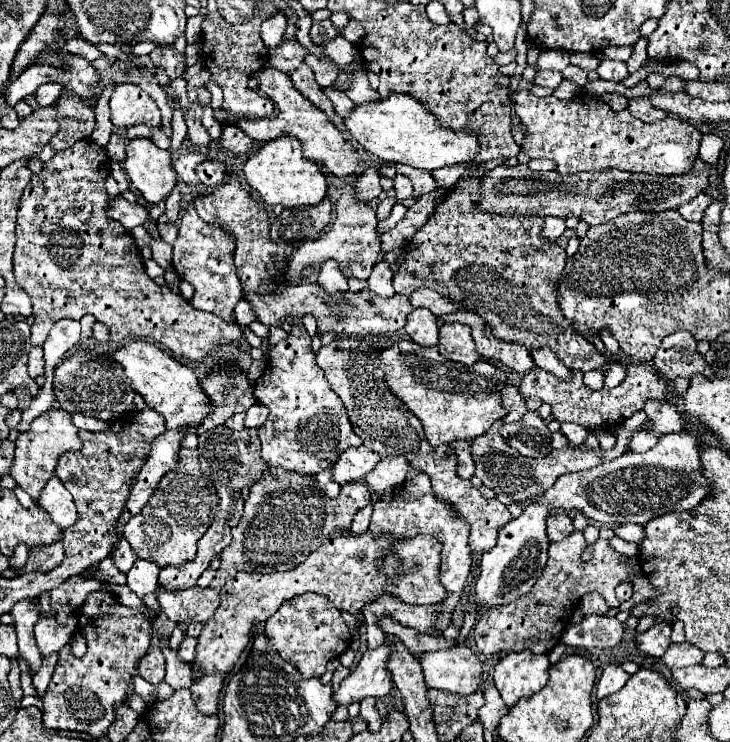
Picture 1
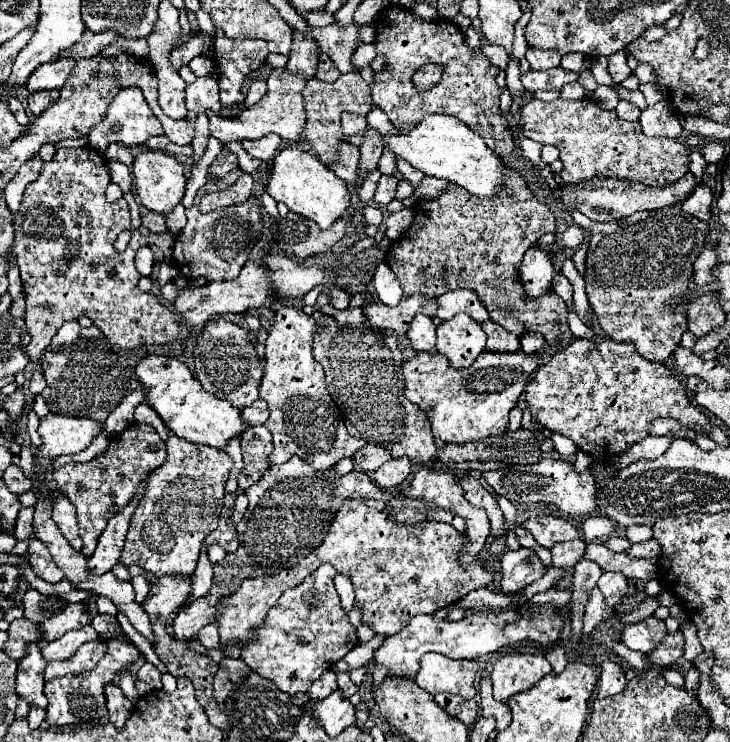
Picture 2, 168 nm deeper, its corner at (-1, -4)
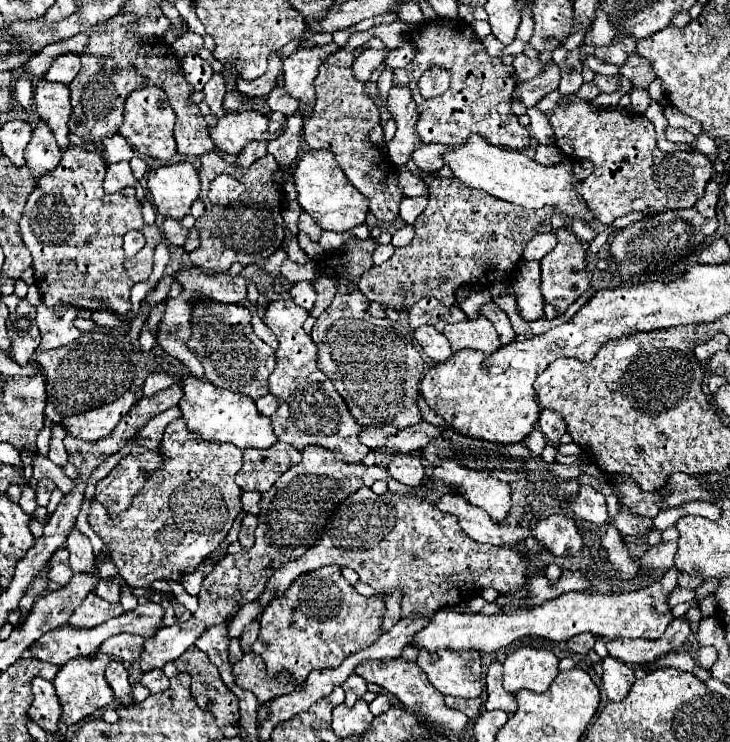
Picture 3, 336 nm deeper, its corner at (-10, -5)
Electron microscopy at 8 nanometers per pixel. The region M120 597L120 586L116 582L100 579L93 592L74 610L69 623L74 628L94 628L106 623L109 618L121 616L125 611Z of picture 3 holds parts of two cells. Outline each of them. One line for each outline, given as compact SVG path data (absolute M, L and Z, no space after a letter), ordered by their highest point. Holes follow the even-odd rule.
M100 579L99 584L96 584L93 591L97 596L100 596L103 600L110 601L111 603L120 601L120 586L116 582L110 582L108 579Z
M90 592L78 609L74 610L69 623L74 628L94 628L102 623L106 623L109 618L115 618L123 614L124 608L120 601L111 603L97 596L95 592Z

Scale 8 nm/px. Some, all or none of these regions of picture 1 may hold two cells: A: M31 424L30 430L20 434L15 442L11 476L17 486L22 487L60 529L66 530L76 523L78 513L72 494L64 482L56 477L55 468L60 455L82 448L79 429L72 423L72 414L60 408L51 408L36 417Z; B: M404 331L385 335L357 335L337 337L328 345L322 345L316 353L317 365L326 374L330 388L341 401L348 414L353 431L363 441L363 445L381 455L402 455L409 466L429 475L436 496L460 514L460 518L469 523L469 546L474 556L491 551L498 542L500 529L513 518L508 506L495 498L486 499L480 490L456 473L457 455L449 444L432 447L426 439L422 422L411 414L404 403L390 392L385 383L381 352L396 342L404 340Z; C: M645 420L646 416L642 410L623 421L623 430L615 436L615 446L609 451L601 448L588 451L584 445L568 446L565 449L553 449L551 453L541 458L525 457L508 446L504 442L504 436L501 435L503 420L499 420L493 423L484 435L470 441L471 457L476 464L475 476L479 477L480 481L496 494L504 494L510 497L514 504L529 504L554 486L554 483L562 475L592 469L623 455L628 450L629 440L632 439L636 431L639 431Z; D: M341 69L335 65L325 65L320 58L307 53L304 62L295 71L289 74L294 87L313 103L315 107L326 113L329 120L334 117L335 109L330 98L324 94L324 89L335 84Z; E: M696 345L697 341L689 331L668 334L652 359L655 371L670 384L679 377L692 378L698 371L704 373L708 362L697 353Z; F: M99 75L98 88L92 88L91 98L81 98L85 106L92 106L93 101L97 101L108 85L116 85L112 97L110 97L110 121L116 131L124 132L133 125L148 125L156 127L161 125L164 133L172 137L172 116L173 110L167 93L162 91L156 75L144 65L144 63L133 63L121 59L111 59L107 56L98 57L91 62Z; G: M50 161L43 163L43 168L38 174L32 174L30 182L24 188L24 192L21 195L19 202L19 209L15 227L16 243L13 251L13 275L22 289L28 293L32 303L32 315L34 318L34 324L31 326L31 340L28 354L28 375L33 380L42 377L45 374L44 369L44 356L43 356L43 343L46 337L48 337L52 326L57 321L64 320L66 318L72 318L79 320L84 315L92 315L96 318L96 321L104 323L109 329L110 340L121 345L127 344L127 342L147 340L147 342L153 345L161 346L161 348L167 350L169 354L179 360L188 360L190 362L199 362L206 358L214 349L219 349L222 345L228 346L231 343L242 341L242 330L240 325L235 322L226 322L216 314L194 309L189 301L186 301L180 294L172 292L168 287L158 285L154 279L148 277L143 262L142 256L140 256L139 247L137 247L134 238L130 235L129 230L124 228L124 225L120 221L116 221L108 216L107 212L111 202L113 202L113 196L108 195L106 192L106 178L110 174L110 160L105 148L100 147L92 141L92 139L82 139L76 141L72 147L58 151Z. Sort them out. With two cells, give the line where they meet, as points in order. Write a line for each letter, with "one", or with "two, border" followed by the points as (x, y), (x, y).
A: two, border (54, 475), (41, 489), (37, 500), (38, 504)
B: one
C: one
D: two, border (304, 62), (309, 66), (315, 81), (323, 89)
E: one
F: two, border (116, 86), (120, 83), (133, 83), (139, 86), (160, 111), (161, 124)
G: one

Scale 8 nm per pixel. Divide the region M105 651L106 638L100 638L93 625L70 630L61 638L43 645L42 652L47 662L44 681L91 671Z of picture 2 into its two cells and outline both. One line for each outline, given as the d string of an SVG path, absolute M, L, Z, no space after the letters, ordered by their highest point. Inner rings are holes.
M87 624L81 629L70 630L59 639L48 642L43 645L42 652L44 659L49 661L60 661L71 657L88 641L100 638L99 633L95 631L93 625Z
M97 638L88 641L79 648L74 655L65 660L49 661L44 671L44 681L50 681L54 677L68 674L78 675L85 671L91 671L96 666L106 651L106 638Z

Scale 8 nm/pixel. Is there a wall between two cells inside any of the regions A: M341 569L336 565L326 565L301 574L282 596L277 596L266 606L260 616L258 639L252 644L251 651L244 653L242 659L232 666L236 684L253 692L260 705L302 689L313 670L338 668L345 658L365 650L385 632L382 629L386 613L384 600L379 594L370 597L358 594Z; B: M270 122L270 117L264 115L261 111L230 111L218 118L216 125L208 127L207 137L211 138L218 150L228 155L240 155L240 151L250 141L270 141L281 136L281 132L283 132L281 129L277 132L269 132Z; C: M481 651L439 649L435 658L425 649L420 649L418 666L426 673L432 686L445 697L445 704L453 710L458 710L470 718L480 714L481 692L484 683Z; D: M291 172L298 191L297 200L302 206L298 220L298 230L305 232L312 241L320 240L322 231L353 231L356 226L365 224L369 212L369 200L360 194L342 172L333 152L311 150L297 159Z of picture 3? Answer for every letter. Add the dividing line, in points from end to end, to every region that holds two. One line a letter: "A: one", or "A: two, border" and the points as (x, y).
A: two, border (251, 651), (264, 660), (269, 675), (273, 676), (285, 670), (299, 681), (304, 681)
B: one
C: two, border (445, 697), (447, 695), (464, 698), (479, 697)
D: two, border (303, 212), (305, 211), (322, 230)

